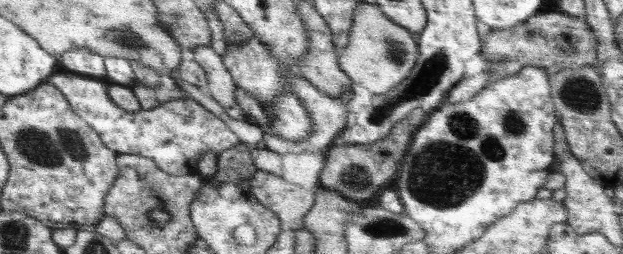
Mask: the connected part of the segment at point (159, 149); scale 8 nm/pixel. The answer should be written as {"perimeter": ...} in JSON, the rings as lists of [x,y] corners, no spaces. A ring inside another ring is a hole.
{"perimeter":[[[67,70],[50,75],[46,82],[61,89],[73,111],[101,135],[106,148],[113,149],[118,155],[134,154],[149,158],[158,168],[174,176],[198,174],[197,164],[206,152],[219,154],[241,142],[223,120],[192,98],[170,100],[160,107],[133,113],[122,110],[110,100],[106,79]]]}

